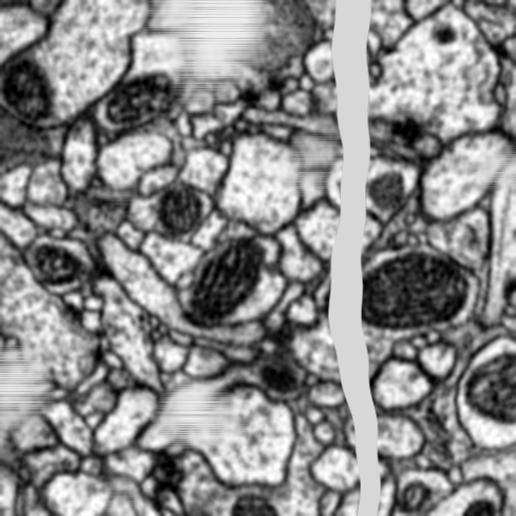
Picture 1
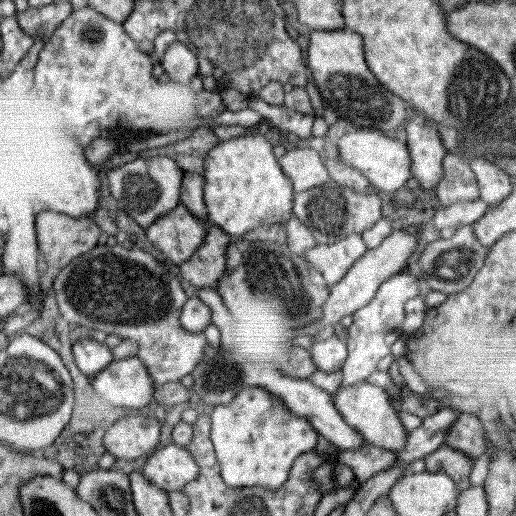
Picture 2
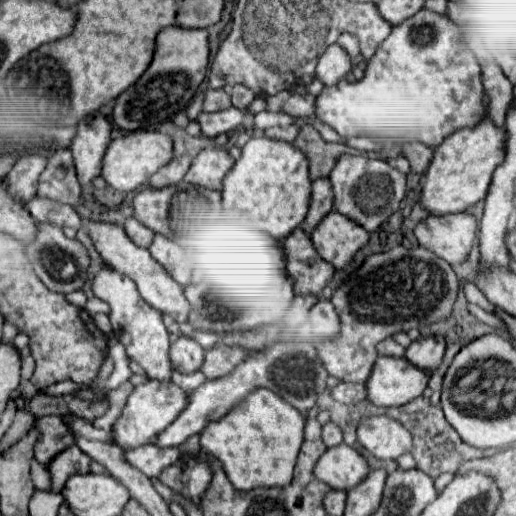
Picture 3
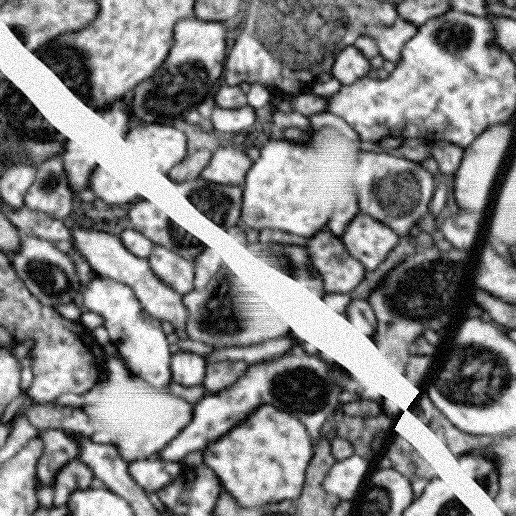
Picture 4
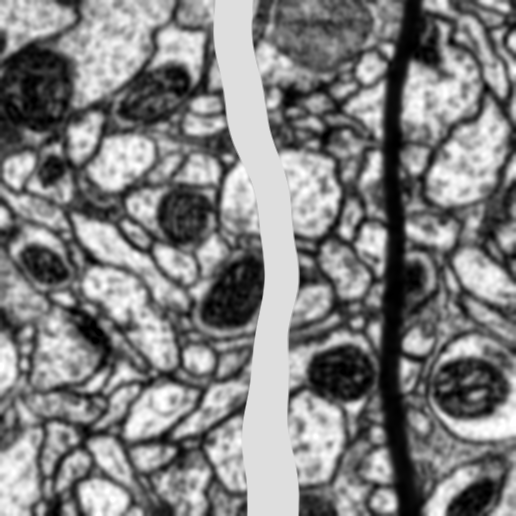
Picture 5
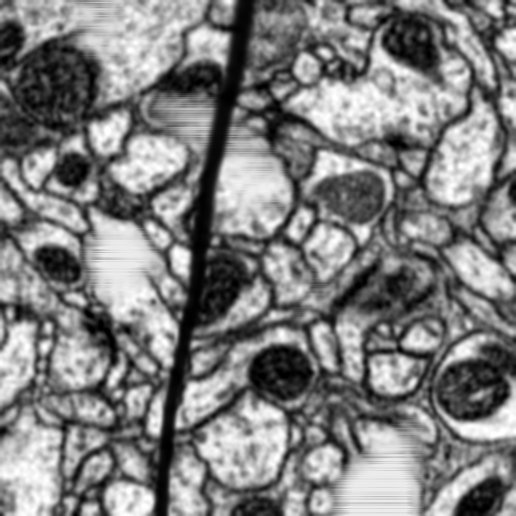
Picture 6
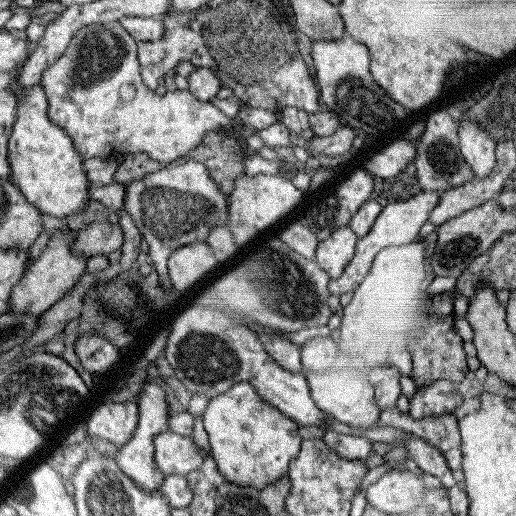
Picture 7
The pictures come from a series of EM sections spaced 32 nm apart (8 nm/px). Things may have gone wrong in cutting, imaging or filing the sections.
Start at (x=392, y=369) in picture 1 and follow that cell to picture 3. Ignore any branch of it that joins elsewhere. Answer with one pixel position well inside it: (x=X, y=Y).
(x=392, y=383)

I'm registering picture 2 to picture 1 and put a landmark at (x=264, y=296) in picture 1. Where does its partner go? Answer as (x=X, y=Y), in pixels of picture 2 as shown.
(x=235, y=296)

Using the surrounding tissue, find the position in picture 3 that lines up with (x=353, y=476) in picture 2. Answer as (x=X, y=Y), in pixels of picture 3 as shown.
(x=162, y=476)

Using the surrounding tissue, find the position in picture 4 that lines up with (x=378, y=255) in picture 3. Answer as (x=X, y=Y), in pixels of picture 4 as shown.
(x=409, y=254)

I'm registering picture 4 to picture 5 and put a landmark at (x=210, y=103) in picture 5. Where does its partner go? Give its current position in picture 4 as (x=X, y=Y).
(x=232, y=97)

